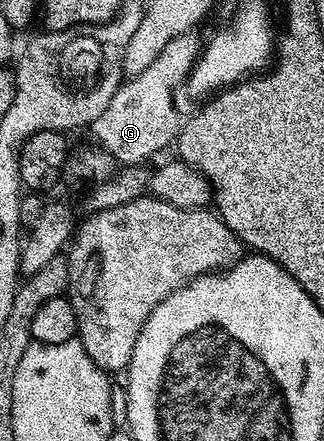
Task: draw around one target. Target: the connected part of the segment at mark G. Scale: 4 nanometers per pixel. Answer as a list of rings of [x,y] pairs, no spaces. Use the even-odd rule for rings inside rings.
[[[191,30],[172,38],[160,55],[152,61],[152,66],[138,76],[129,77],[112,94],[112,102],[96,118],[94,124],[89,125],[88,132],[94,135],[97,147],[103,153],[111,155],[122,166],[132,164],[145,165],[149,156],[162,152],[173,145],[178,139],[180,119],[174,109],[174,91],[181,89],[189,78],[194,64],[204,44],[198,41],[197,31]]]

